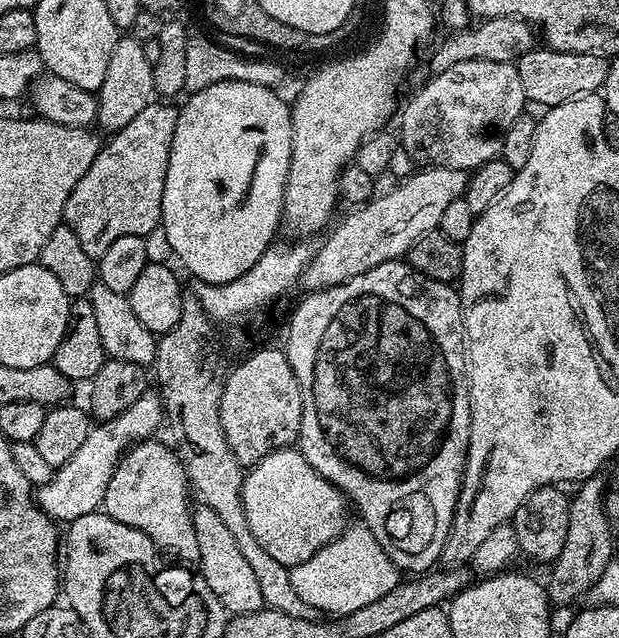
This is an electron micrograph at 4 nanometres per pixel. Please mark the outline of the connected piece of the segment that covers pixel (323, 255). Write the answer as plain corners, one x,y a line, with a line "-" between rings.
421,167
404,176
398,182
401,184
398,187
391,188
386,195
378,194
370,199
369,202
360,204
356,209
350,210
353,212
337,228
334,226
324,236
324,238
326,237
325,244
321,248
319,246
316,248
313,260
306,265
301,274
299,287
302,288
300,290
305,293
325,291
328,287
334,287
359,277
359,273
367,273
367,269
375,269
375,265
408,256
409,247
415,245
415,241
419,237
423,237
427,232
436,231
440,228
443,209
447,209
447,205
451,205
451,201
464,196
469,184
469,177
470,172
460,171
459,169

